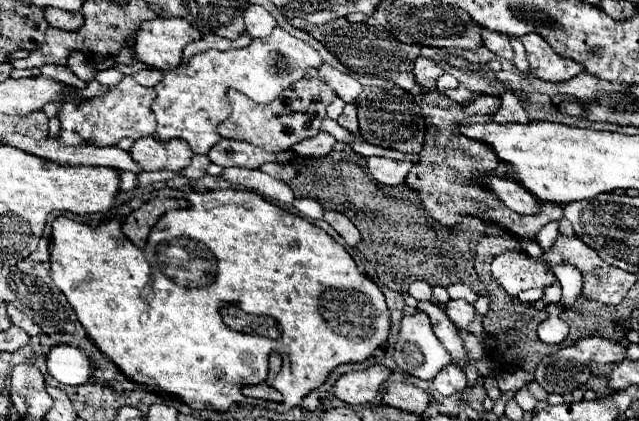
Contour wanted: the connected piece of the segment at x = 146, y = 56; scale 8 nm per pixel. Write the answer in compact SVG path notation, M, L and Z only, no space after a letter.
M184 19L144 21L136 33L136 57L154 69L166 71L182 61L182 49L202 35Z

